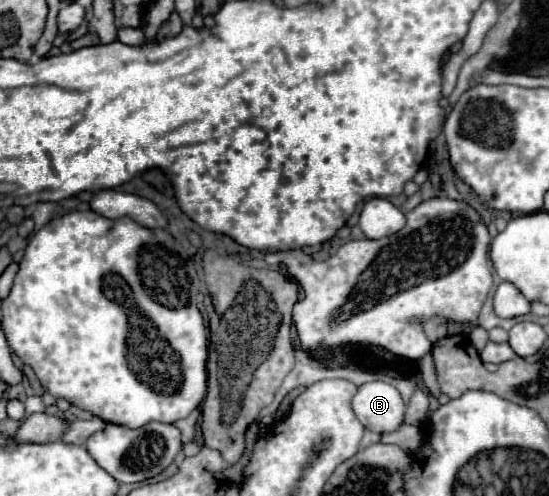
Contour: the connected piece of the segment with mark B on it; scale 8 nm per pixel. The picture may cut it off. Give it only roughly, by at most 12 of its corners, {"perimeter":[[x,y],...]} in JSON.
{"perimeter":[[390,383],[362,385],[352,405],[374,433],[404,423],[406,403]]}

